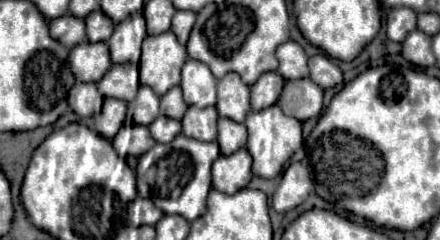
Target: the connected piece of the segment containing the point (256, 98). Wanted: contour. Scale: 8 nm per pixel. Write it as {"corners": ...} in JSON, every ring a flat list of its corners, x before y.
{"corners":[[267,71,265,75,261,75,261,79,251,85,251,109,261,111,265,107,271,107,279,99,283,85,285,79,281,79,277,71]]}

